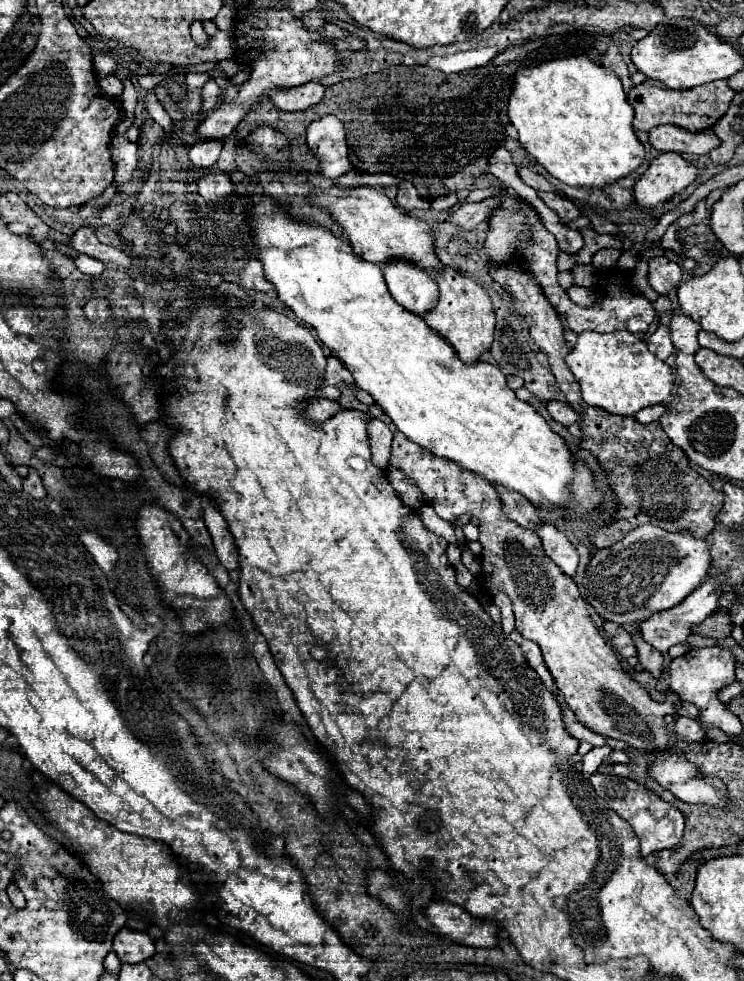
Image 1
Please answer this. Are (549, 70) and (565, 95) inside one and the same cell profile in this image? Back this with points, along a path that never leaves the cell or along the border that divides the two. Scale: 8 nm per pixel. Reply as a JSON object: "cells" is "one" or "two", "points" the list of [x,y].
{"cells":"one","points":[[555,66]]}

